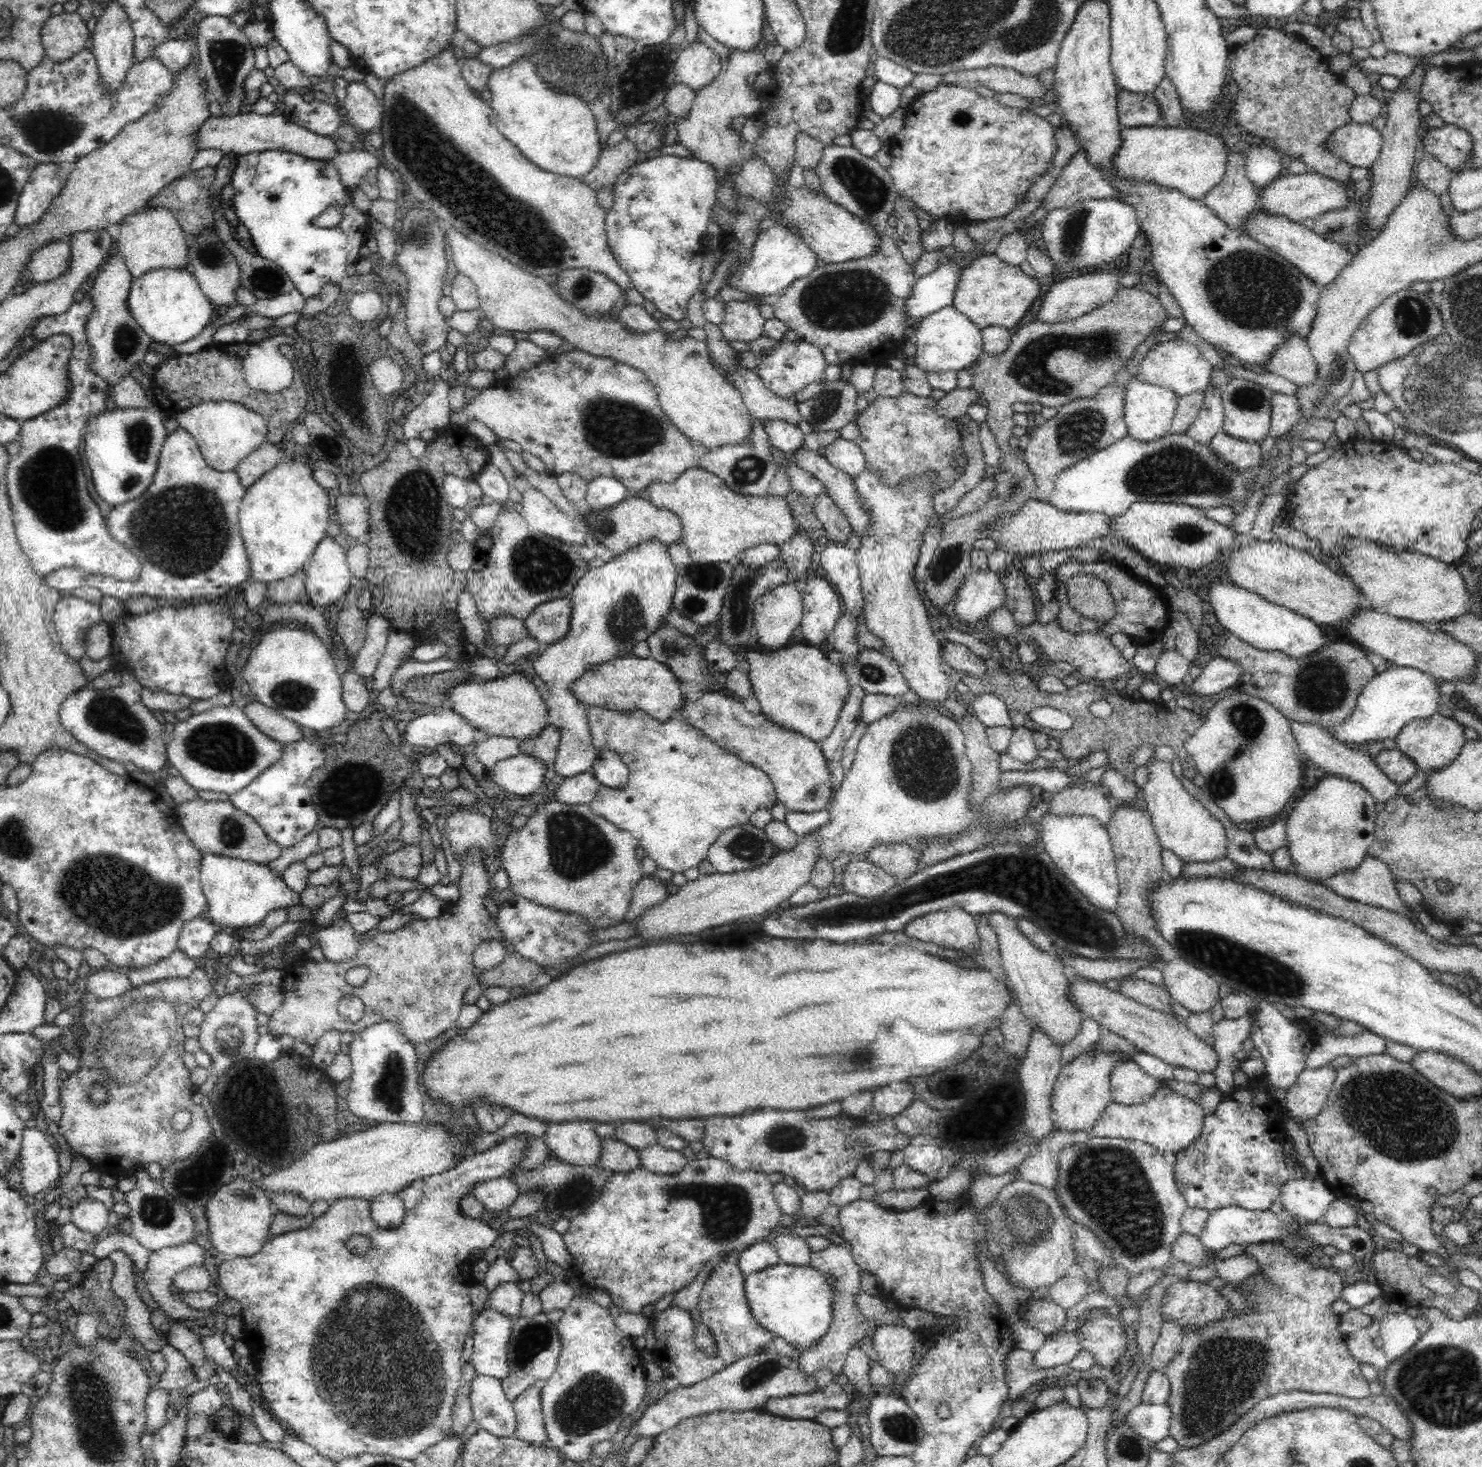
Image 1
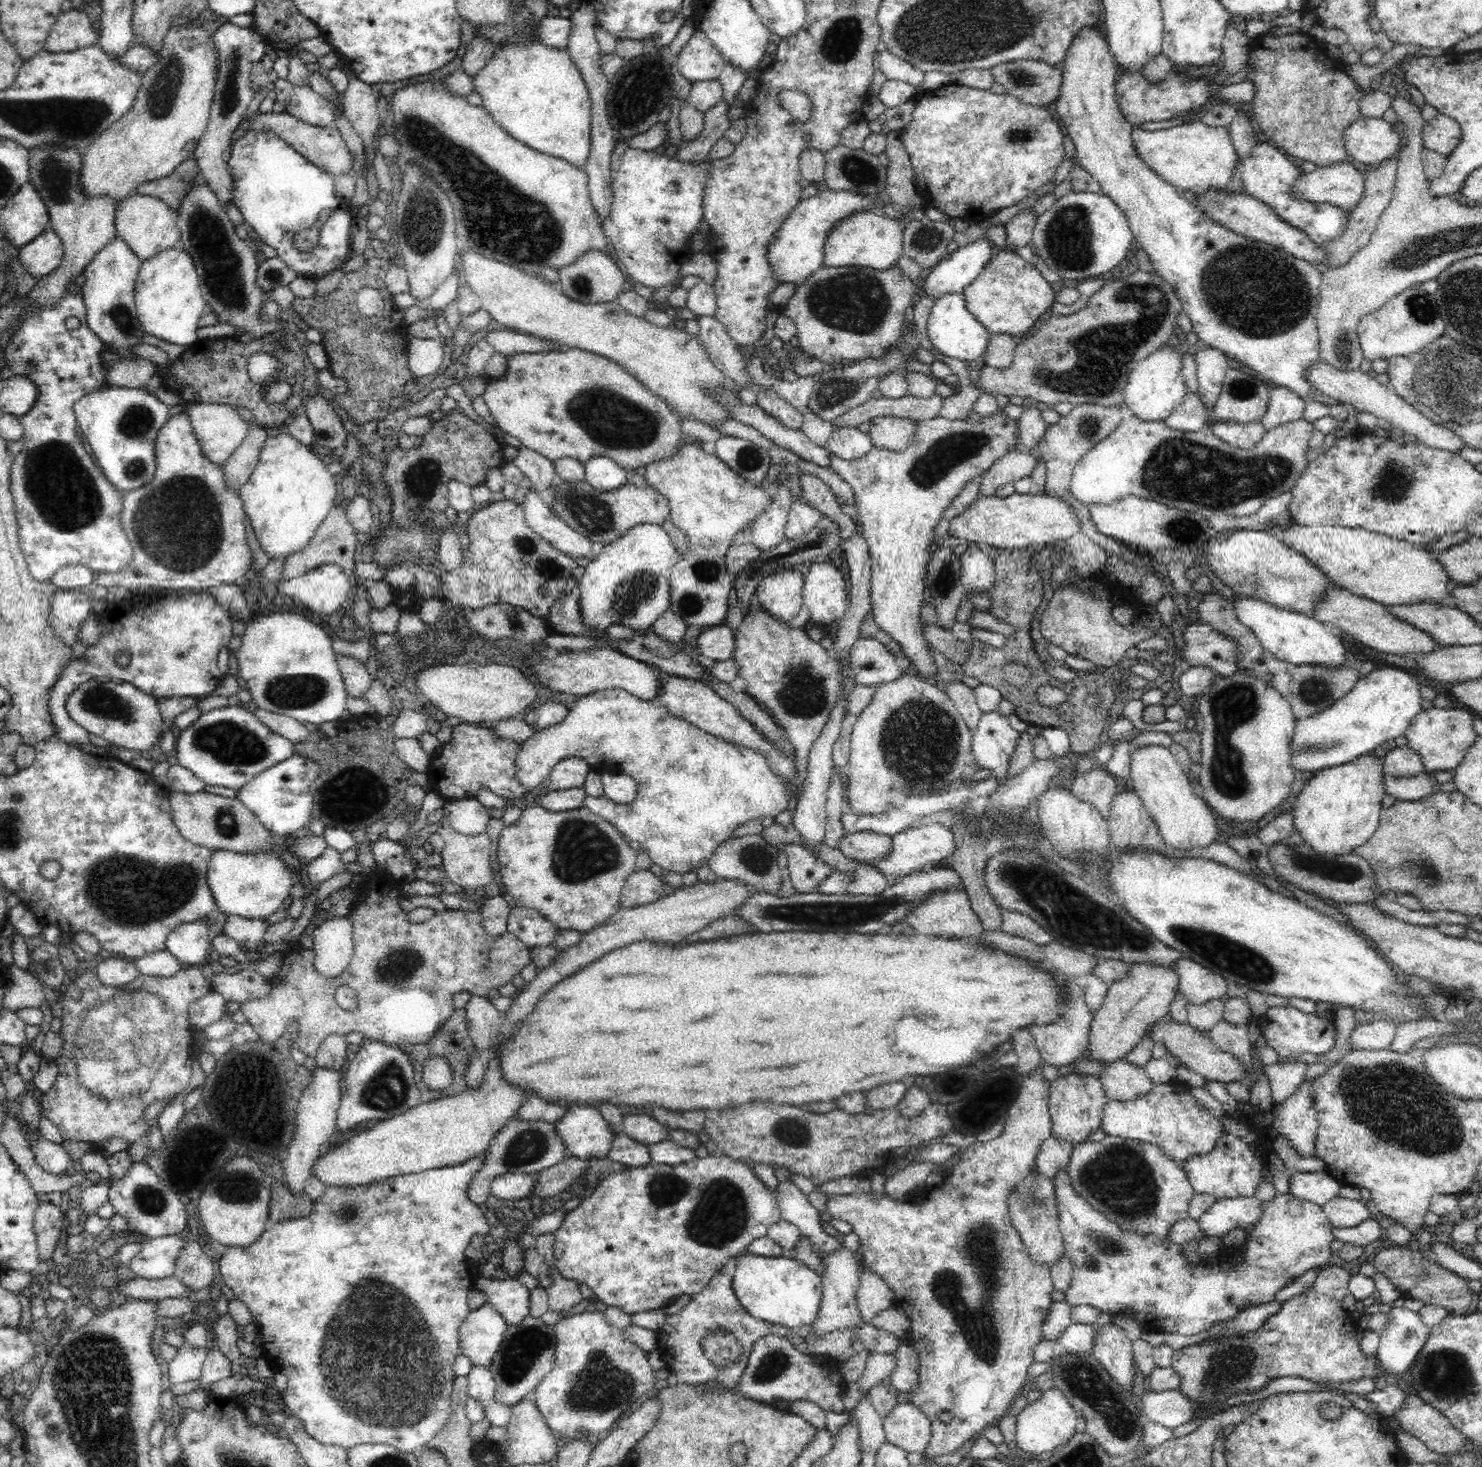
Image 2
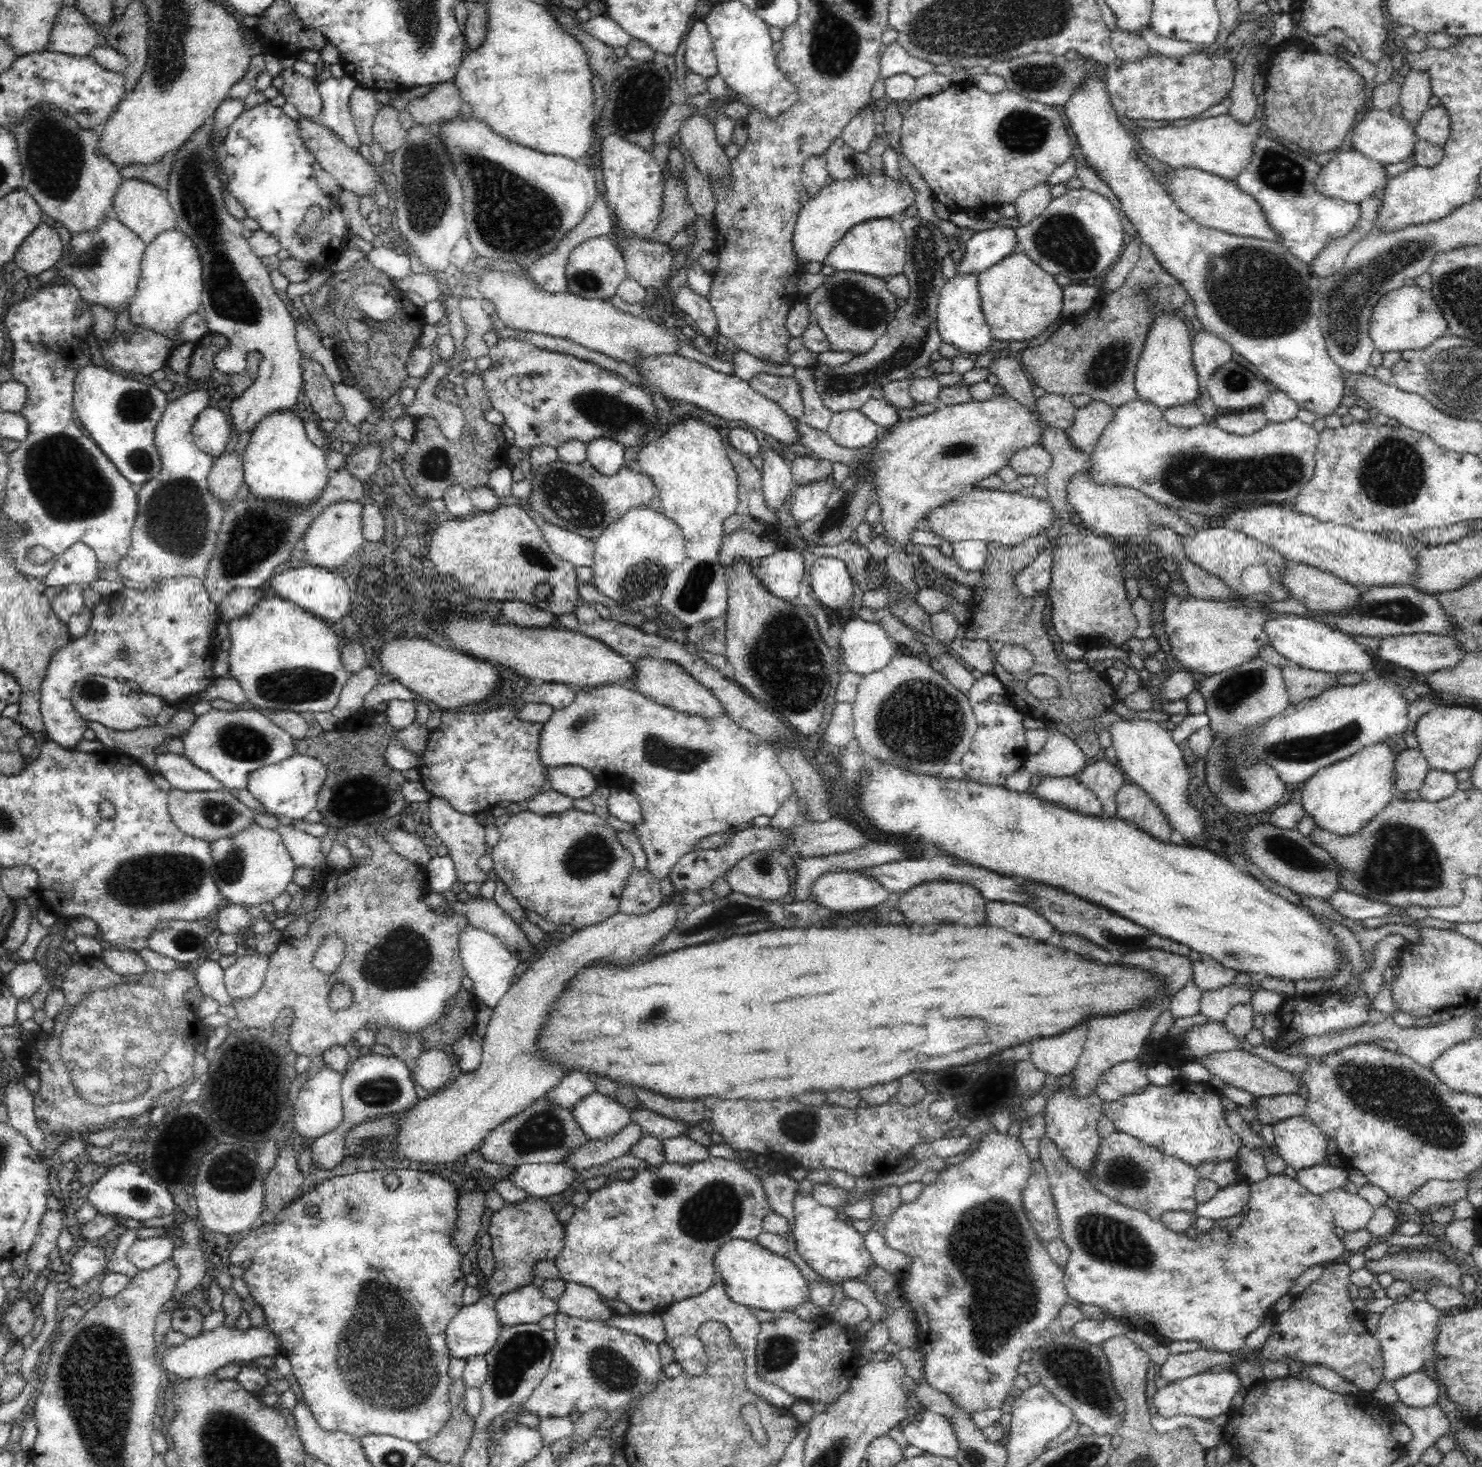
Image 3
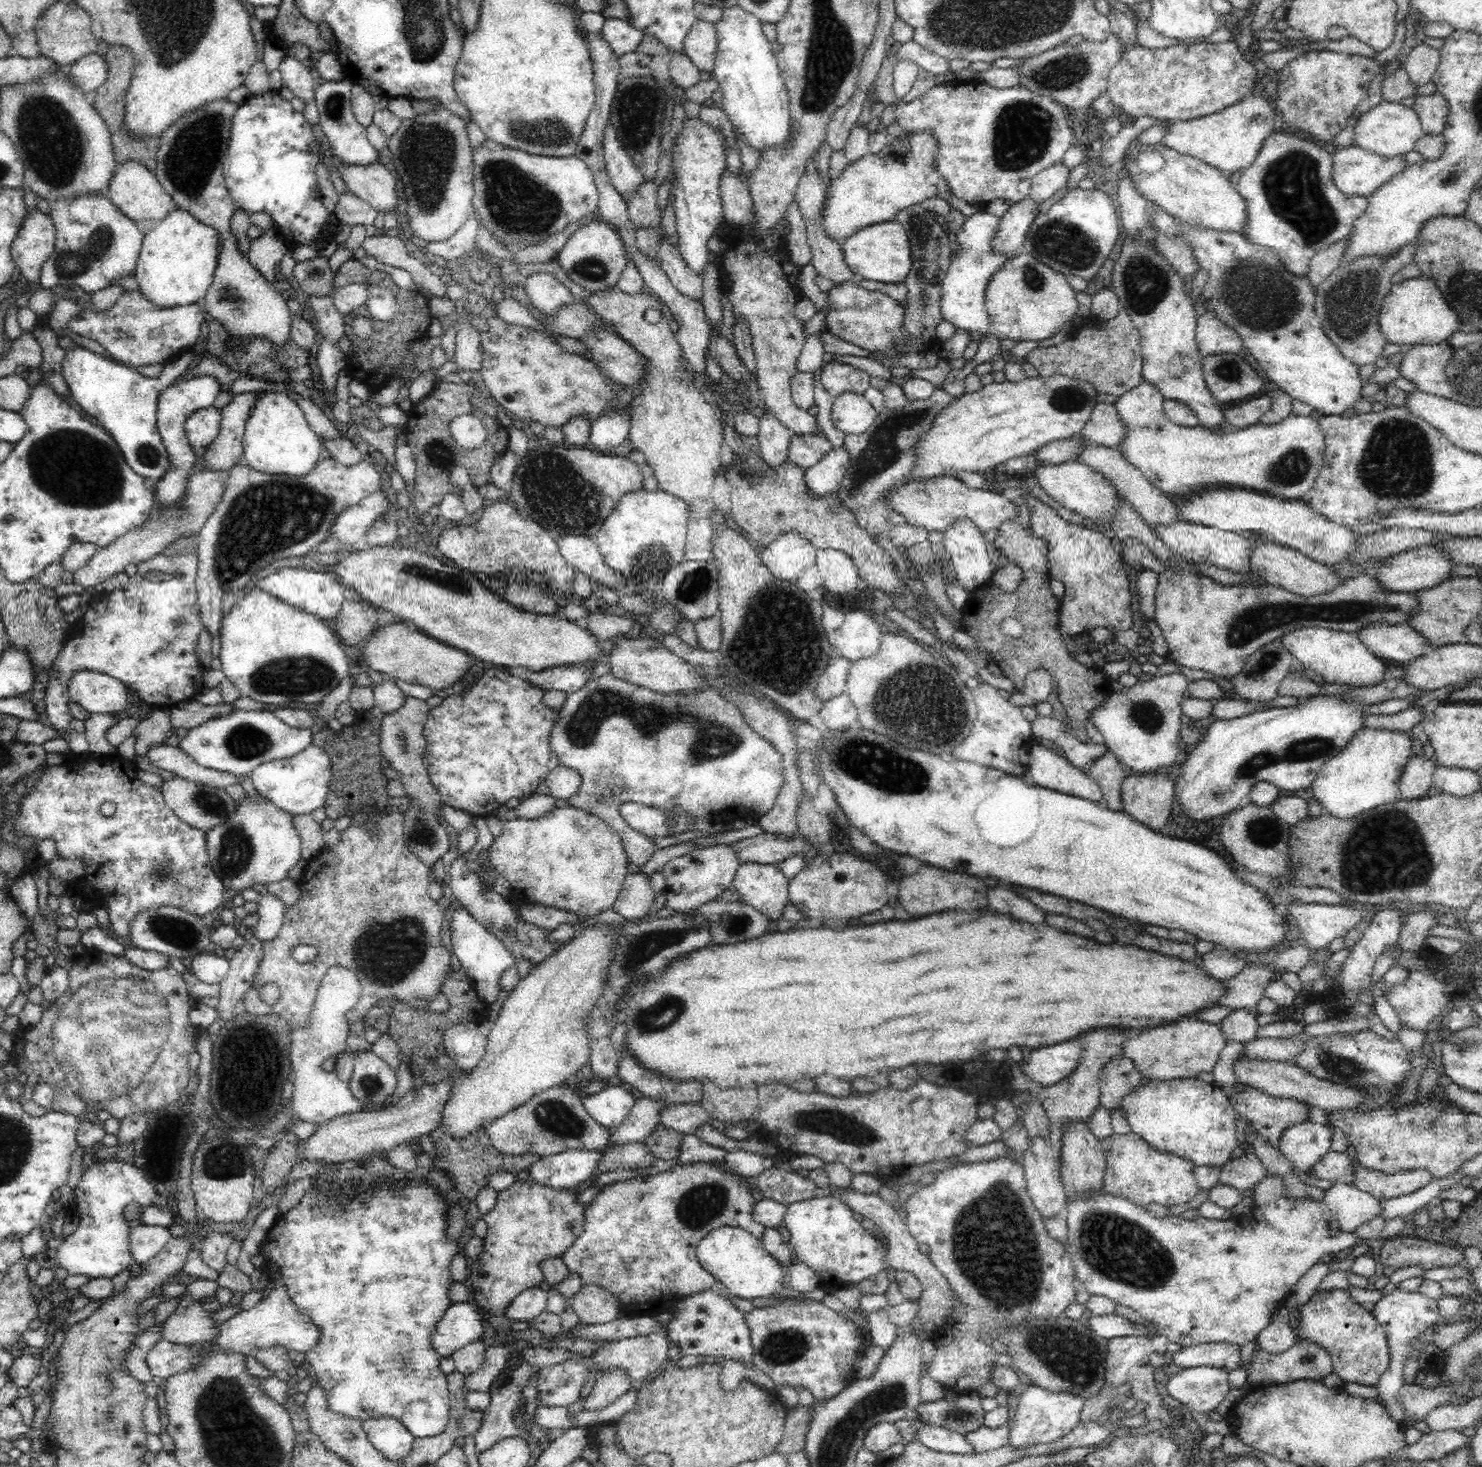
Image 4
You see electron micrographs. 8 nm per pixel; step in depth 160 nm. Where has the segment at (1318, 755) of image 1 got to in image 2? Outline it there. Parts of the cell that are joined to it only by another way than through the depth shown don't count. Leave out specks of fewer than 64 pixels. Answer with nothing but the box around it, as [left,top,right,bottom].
[1380,771,1437,801]

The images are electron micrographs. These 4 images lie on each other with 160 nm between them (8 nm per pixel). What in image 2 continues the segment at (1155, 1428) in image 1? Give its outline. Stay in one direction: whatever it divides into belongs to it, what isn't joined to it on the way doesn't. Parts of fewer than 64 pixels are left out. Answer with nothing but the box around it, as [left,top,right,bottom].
[1140,1389,1196,1431]

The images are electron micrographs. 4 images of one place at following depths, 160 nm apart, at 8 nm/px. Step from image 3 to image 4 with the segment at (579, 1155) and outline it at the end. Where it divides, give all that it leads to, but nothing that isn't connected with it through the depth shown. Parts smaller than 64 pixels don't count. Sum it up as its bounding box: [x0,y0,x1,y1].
[604,1097,667,1152]

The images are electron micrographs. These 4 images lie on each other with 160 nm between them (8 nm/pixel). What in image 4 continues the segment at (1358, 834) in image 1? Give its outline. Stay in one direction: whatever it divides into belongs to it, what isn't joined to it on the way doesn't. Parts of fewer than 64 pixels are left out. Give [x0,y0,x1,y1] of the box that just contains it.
[1309,727,1412,819]

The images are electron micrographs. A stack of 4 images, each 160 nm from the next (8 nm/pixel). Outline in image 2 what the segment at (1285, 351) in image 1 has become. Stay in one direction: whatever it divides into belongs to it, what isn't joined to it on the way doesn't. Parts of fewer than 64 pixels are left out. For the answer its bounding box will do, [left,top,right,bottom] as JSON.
[1304,358,1464,452]

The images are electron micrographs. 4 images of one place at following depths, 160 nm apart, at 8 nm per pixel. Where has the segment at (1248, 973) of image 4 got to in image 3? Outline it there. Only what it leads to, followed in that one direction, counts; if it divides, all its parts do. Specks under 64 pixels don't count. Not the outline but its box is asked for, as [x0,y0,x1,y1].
[1199,985,1251,1023]

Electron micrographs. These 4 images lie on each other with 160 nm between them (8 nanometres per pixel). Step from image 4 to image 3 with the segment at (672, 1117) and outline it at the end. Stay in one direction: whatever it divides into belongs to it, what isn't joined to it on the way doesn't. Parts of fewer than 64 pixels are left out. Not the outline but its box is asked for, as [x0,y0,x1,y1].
[630,1108,690,1141]

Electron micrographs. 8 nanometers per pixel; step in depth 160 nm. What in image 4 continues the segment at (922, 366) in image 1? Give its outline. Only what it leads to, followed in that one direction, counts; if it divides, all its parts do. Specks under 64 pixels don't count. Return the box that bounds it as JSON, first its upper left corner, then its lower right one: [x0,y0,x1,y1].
[940,210,1007,338]

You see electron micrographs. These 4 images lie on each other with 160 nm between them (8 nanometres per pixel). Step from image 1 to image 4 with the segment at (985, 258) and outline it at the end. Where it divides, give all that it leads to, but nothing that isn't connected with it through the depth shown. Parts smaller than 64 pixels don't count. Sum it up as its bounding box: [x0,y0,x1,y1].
[984,252,1078,340]

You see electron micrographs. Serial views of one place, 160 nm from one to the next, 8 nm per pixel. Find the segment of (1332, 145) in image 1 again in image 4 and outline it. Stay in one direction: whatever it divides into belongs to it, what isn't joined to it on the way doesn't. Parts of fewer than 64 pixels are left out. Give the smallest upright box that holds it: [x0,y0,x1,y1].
[1354,102,1423,157]

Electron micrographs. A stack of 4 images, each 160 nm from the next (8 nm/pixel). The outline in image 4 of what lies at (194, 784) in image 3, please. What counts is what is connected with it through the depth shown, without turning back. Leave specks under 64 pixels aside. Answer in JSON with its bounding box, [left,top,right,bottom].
[147,743,238,789]

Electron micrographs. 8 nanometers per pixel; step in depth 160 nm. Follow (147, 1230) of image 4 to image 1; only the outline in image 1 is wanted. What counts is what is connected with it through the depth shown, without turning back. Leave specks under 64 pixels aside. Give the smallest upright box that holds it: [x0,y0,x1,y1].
[143,1240,212,1321]

